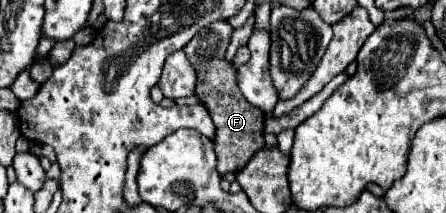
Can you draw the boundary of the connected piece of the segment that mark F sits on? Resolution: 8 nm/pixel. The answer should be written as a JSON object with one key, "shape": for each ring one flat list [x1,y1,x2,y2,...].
{"shape":[[216,21,206,25,206,29,202,29,198,37,192,37,192,41,184,47,184,53,190,65,194,67,198,79,194,93,200,99,200,103,208,109,216,125,216,135,212,143,218,157,216,171,220,175,226,175,228,171,236,173,236,169,240,171,246,165,246,161,250,161,250,157,264,147,264,113,244,99,236,85,236,67,224,59,230,35,232,27,226,21]]}

